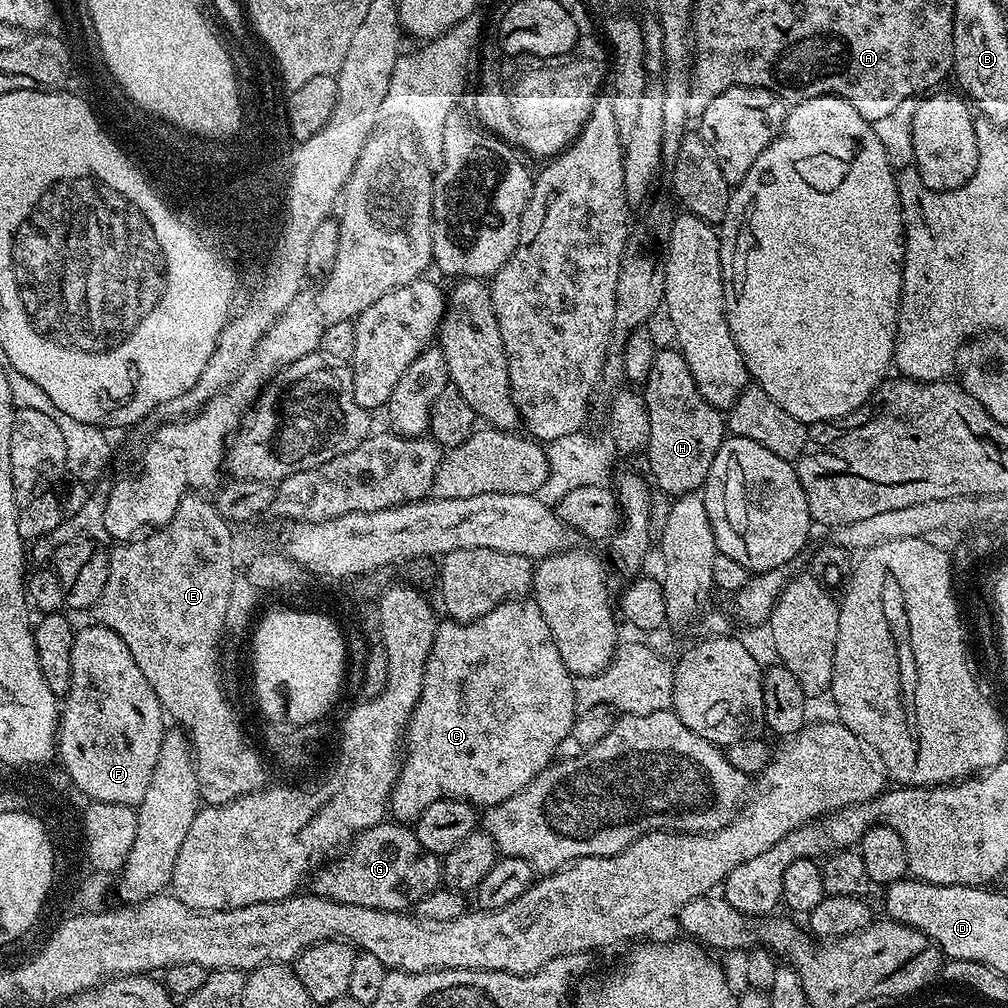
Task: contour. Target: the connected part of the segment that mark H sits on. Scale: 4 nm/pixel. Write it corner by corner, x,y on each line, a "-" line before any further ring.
661,347
659,351
657,351
656,357
654,358
654,367
650,369
648,379
643,385
642,395
646,402
646,410
650,414
650,442
646,449
646,457
648,456
648,468
652,471
652,476
656,479
657,486
660,487
662,491
669,492
669,497
672,498
699,493
701,489
703,489
706,474
710,474
710,466
714,462
714,454
718,454
720,443
726,438
726,420
722,415
721,409
710,406
710,402
706,402
706,398
702,398
702,394
690,374
690,366
686,362
686,358
675,347

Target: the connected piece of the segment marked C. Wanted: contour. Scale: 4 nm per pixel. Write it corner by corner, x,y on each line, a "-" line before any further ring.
517,598
499,604
490,614
482,614
482,618
460,624
448,618
436,625
434,646
430,646
430,658
426,658
426,674
422,682
422,694
414,706
408,719
408,727
402,737
402,763
400,772
392,787
390,812
397,821
415,822
431,803
439,800
464,800
480,810
487,810
496,804
506,802
522,786
529,784
543,768
557,759
559,744
570,736
572,724
578,715
575,704
573,675
562,662
562,654
558,654
558,646
554,646
554,634
550,634
550,626
546,626
546,618
542,618
542,610
538,610
535,599

